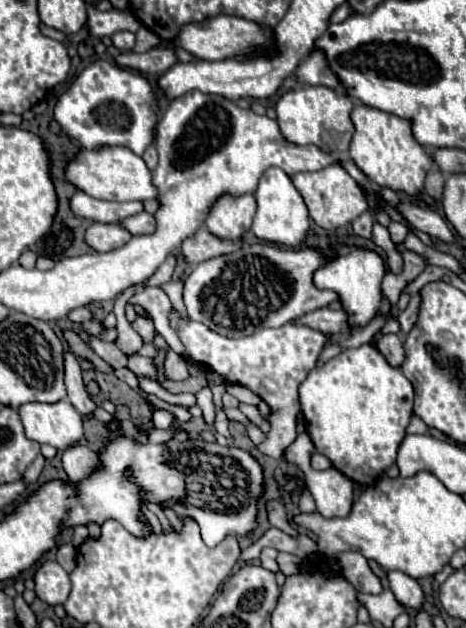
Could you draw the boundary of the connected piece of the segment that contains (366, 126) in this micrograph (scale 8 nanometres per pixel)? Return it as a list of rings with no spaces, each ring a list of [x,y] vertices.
[[[357,105],[351,113],[351,119],[355,123],[355,133],[351,139],[349,155],[355,161],[355,165],[367,175],[367,179],[379,187],[389,187],[395,193],[419,197],[423,191],[425,175],[433,161],[413,139],[409,121],[365,105]]]

